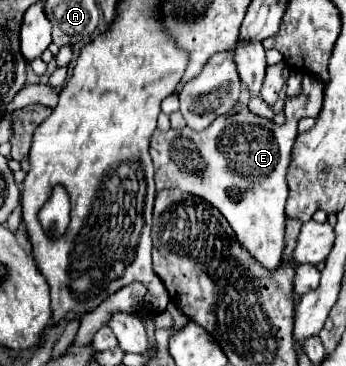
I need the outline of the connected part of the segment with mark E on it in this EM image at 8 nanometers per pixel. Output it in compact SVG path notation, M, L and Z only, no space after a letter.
M303 73L301 93L295 97L287 97L287 101L285 101L287 121L281 127L269 119L253 115L249 109L239 109L239 111L221 115L203 131L193 131L191 127L169 129L169 131L155 129L155 133L151 137L151 157L153 157L153 165L155 165L157 189L179 187L179 189L185 189L185 193L193 193L193 195L207 199L229 221L241 247L251 257L255 257L263 269L275 271L281 265L281 255L285 249L285 221L287 221L285 201L289 195L285 175L287 175L287 167L291 161L293 141L297 137L297 121L299 121L299 117L317 117L317 113L321 109L323 87L325 87L325 83L319 75Z

